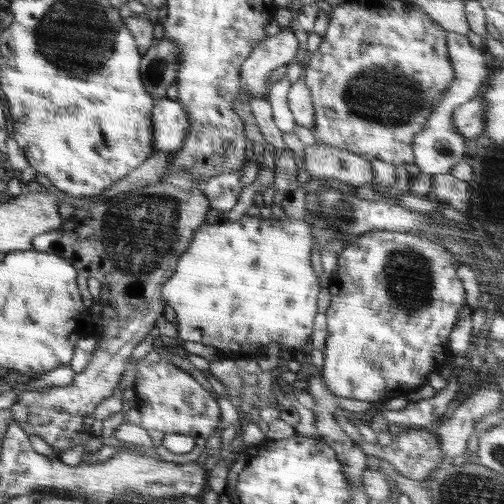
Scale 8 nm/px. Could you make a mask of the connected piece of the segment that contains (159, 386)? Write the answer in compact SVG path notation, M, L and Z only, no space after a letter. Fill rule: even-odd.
M154 350L147 353L135 365L137 371L133 389L136 409L140 414L141 427L148 433L158 458L166 462L186 464L196 461L205 453L206 442L219 425L221 413L218 404L190 374L165 360ZM166 434L186 434L192 436L196 446L188 454L173 454L162 444Z

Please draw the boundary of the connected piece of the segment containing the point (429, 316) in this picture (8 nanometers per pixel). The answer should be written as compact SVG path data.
M390 230L371 231L361 235L337 254L338 270L329 277L329 286L327 287L332 297L332 303L325 313L328 324L328 338L326 338L323 350L324 365L320 375L328 390L332 391L337 397L348 397L350 400L386 401L392 400L392 398L402 398L402 396L408 396L411 392L416 392L418 388L428 384L430 374L439 374L453 356L450 344L448 344L448 336L454 330L454 325L458 322L462 308L467 306L466 291L464 291L462 280L458 278L458 273L456 273L456 268L461 264L462 262L458 261L450 251L439 244L421 238L414 233Z

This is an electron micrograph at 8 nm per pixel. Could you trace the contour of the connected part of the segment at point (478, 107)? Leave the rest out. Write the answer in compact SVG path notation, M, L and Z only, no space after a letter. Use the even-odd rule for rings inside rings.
M481 93L458 106L452 114L454 125L465 140L479 138L483 132L484 118L486 118L486 99Z

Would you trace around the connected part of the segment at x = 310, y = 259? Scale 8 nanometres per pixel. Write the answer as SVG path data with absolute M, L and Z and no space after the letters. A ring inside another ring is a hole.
M245 215L236 222L221 222L217 224L203 223L194 234L187 250L180 255L174 274L162 286L162 295L165 305L174 309L176 313L176 324L179 332L178 340L190 340L200 344L219 348L228 358L238 359L245 354L257 354L264 352L270 342L278 342L284 346L296 350L311 340L314 318L317 316L317 299L320 292L318 266L315 261L311 230L305 220L291 220L290 217L281 217L278 220L262 219L261 217L250 217Z

